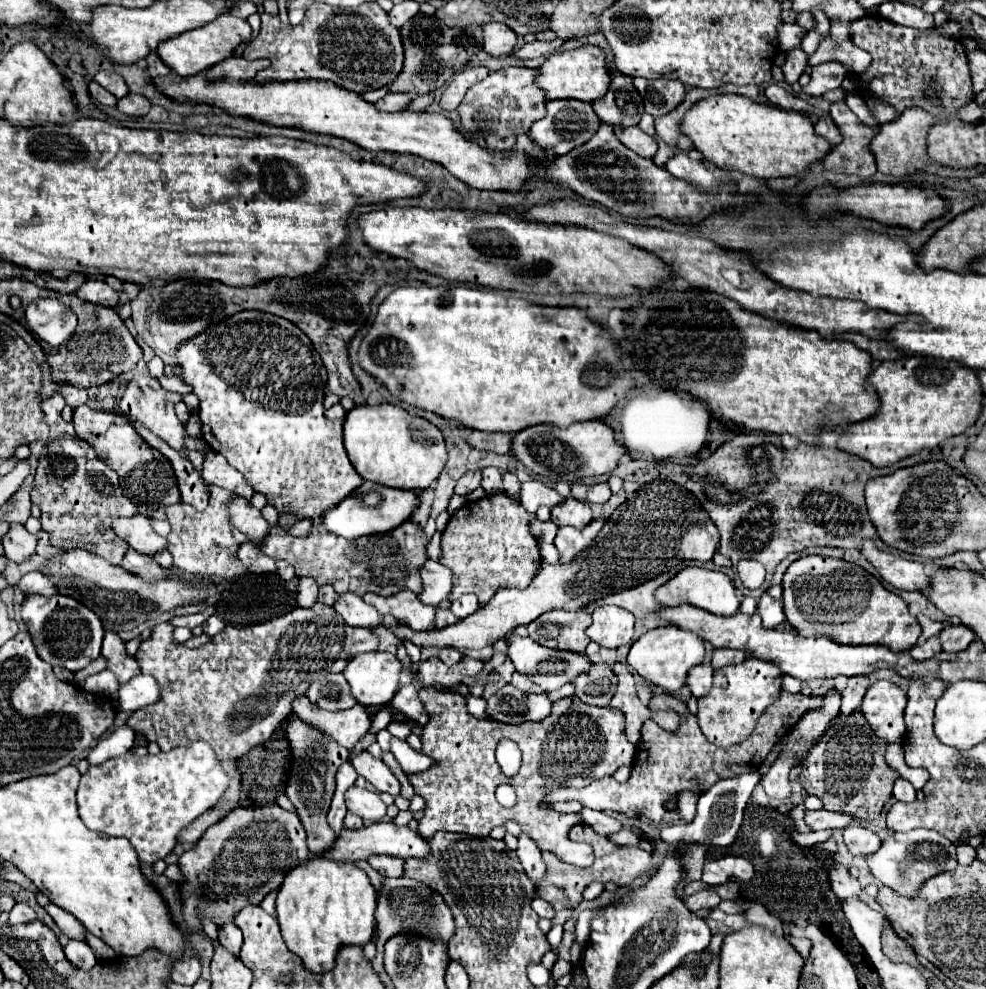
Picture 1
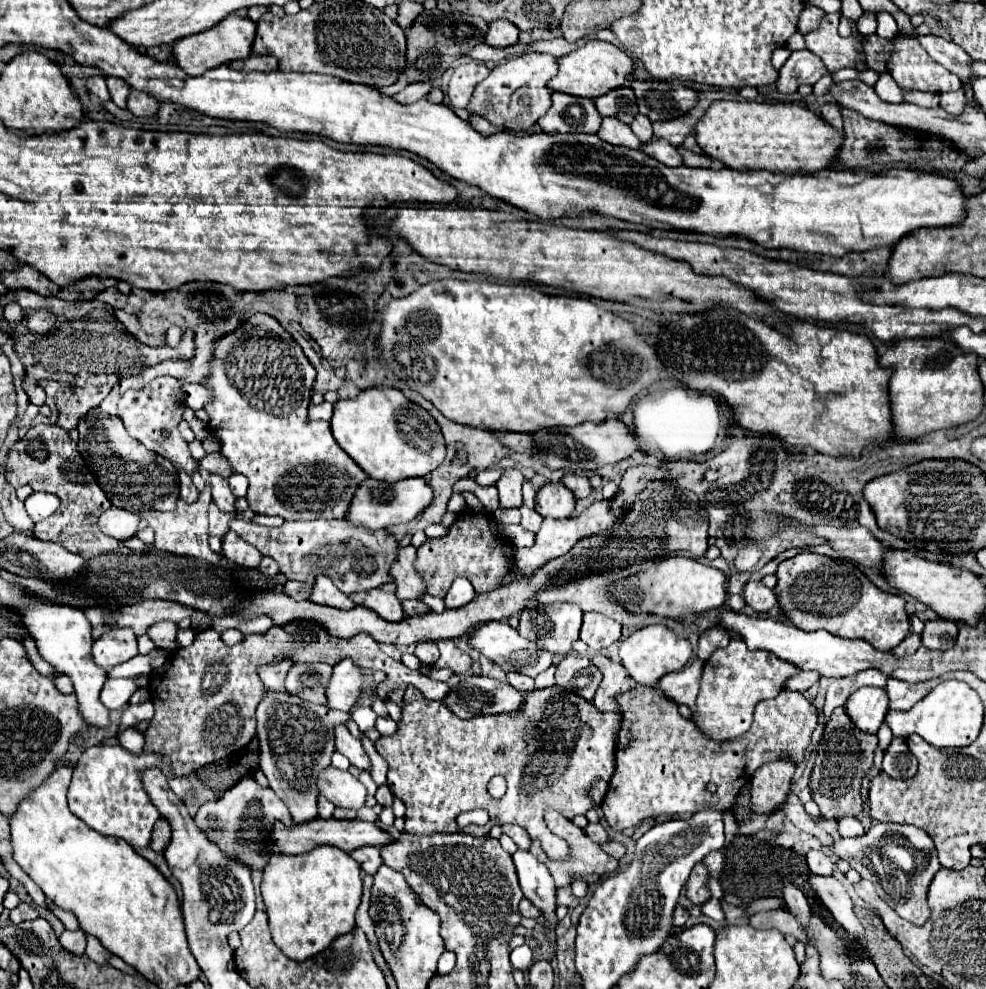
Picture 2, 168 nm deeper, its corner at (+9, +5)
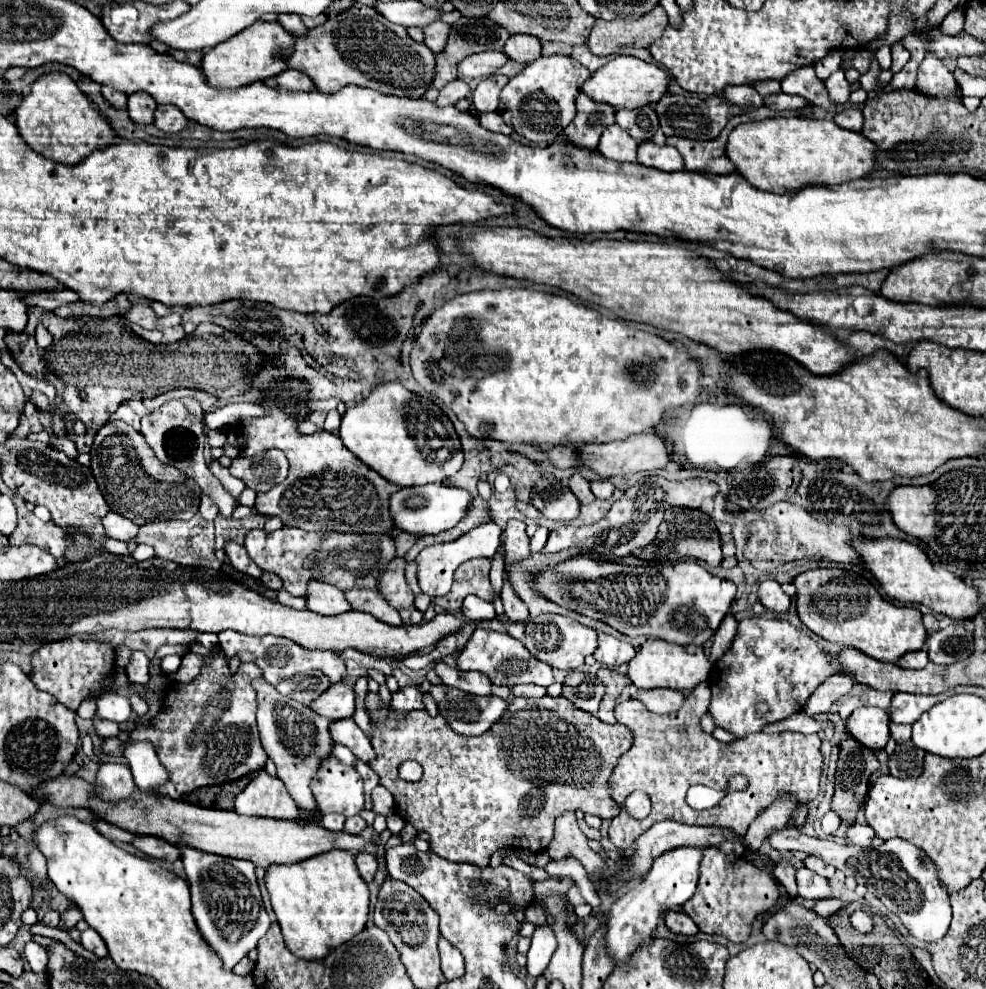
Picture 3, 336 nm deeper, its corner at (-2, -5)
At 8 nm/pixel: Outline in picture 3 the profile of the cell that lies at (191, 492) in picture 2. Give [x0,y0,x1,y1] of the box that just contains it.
[199,495,219,519]

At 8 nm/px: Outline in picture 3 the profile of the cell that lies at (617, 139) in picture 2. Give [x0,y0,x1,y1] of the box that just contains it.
[597,125,637,161]

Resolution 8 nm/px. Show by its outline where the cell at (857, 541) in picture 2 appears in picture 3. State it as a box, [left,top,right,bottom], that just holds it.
[743,501,859,573]

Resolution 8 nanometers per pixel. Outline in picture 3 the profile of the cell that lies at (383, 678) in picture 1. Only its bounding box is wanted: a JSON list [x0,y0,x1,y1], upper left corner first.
[311,683,353,719]

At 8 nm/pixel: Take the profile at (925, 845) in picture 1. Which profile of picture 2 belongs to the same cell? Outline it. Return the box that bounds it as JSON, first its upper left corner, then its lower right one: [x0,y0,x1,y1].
[832,823,940,923]

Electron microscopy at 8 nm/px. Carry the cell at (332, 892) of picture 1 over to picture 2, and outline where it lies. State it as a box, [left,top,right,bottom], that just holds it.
[262,847,362,961]

